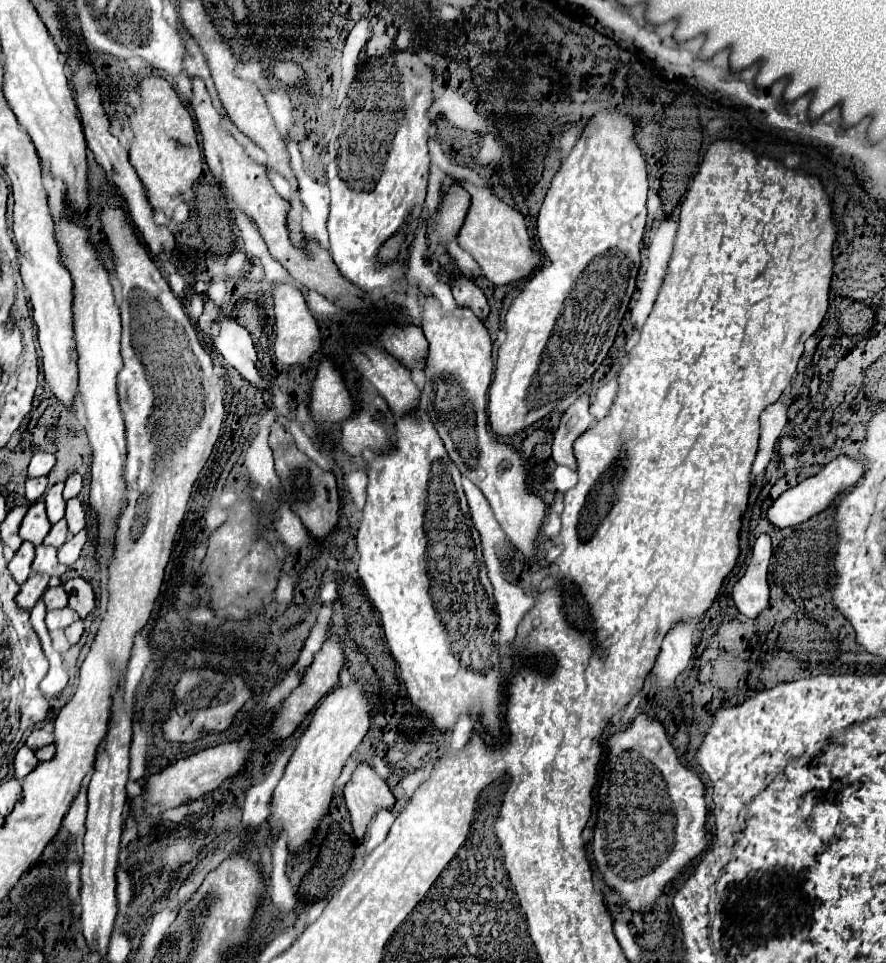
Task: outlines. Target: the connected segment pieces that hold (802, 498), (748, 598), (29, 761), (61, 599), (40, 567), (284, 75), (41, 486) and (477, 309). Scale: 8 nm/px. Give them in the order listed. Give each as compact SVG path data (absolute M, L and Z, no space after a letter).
M840 455L836 457L834 461L830 461L818 475L814 477L808 477L806 481L798 483L796 487L788 489L786 493L782 493L766 511L766 519L772 527L778 527L778 529L784 529L784 527L792 527L792 525L800 525L804 521L808 521L810 517L818 515L820 511L824 511L826 507L832 505L832 501L844 493L846 489L854 487L864 475L864 467L858 459L850 457L850 455Z
M760 535L752 547L752 559L744 577L740 577L732 589L732 599L738 611L754 619L766 605L770 597L768 587L768 563L772 557L772 543L768 535Z
M26 745L20 747L16 757L14 757L14 775L16 775L16 779L24 779L36 767L36 763L38 763L38 759L36 759L34 751Z
M60 585L58 587L48 587L42 595L42 601L44 601L46 609L62 609L62 607L68 605L68 595Z
M36 547L36 557L34 557L34 563L32 563L32 571L38 571L38 573L48 573L50 577L52 575L62 575L64 573L64 567L58 563L56 559L56 549L54 547Z
M276 63L272 67L272 73L274 73L274 77L278 77L280 81L284 81L288 85L296 85L304 77L304 73L294 63Z
M36 477L36 479L26 479L26 499L34 502L44 495L48 487L48 479L46 477Z
M458 277L454 283L452 283L452 293L454 293L454 299L460 307L468 307L474 311L474 315L478 319L486 319L488 313L490 313L490 305L484 297L484 293L468 279L462 279Z

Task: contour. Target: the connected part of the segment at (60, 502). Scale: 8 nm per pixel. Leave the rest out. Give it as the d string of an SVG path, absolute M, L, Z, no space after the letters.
M56 483L44 495L44 503L46 503L46 511L48 511L50 523L58 523L64 517L64 505L66 505L66 501L62 497L62 489L64 489L64 483Z

